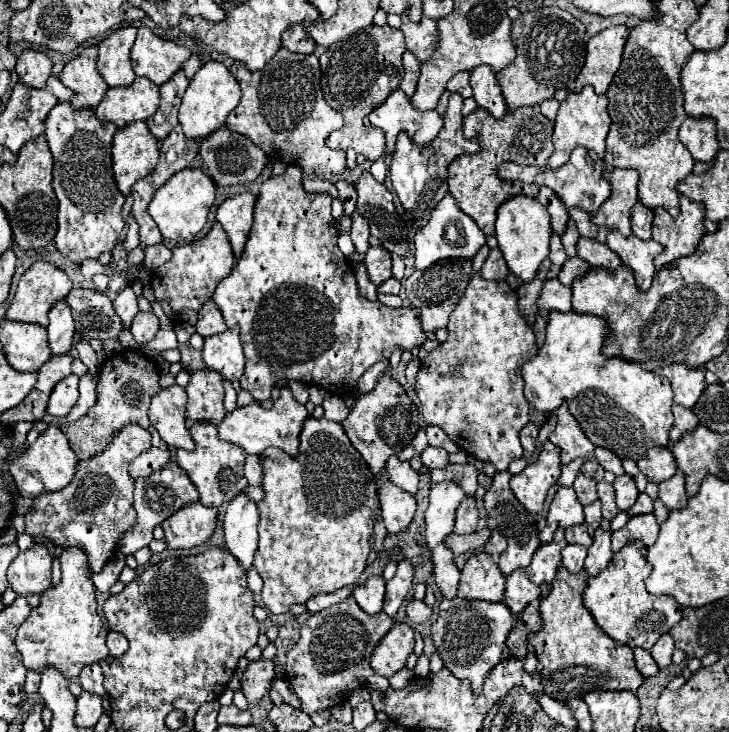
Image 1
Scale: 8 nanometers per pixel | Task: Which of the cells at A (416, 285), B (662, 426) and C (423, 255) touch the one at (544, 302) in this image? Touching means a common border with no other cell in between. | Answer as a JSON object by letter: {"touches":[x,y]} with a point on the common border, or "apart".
{"A":"apart","B":{"touches":[559,311]},"C":"apart"}

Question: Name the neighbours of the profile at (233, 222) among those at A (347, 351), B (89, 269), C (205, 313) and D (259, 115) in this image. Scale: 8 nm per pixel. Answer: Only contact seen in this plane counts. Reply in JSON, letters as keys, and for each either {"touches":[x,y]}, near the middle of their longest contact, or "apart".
{"A":{"touches":[250,228]},"B":"apart","C":"apart","D":"apart"}

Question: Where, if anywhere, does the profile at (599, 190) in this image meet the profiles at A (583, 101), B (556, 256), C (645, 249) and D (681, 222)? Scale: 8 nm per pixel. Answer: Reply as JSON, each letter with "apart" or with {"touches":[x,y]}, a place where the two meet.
{"A":{"touches":[569,158]},"B":"apart","C":"apart","D":"apart"}

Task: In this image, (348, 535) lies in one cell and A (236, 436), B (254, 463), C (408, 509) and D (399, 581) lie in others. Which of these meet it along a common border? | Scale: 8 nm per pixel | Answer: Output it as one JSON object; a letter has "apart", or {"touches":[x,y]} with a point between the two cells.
{"A":{"touches":[285,451]},"B":{"touches":[262,469]},"C":{"touches":[378,499]},"D":"apart"}

